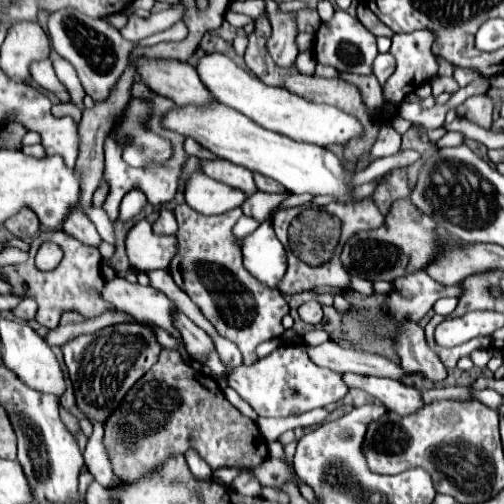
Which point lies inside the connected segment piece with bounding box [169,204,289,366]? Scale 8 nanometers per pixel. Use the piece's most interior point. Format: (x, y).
(208, 266)

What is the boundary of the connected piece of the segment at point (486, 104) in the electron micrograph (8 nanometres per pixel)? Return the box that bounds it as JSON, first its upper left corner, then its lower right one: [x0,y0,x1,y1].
[457,93,494,130]

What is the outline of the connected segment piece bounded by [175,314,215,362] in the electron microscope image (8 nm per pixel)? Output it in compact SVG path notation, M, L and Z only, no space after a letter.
M179 314L175 318L175 326L179 328L179 332L181 332L183 340L185 340L185 346L187 346L189 356L193 360L197 360L197 362L207 360L207 356L215 350L213 338L205 330L197 328L185 314Z

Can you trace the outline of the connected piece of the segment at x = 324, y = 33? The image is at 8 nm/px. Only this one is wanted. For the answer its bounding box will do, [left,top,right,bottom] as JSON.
[313,10,377,76]

